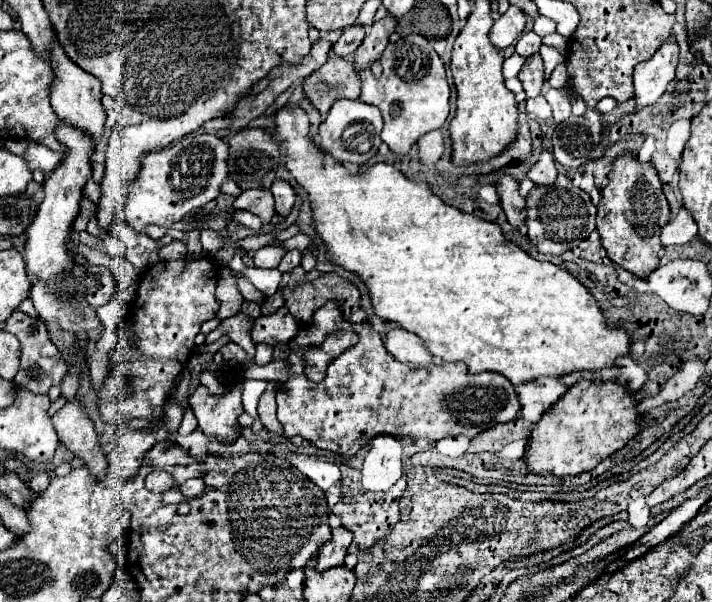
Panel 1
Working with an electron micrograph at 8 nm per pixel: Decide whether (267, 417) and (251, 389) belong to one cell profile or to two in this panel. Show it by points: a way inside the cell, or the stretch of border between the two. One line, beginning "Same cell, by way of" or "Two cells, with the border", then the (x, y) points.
Two cells, with the border (259, 421), (260, 418), (258, 418), (258, 402), (260, 401), (260, 396), (262, 396), (264, 390), (266, 390), (267, 388), (268, 381)

